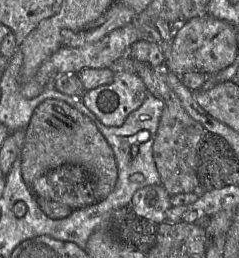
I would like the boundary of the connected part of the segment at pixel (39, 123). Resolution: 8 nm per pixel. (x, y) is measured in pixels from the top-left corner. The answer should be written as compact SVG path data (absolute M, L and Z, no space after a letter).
M58 99L44 100L35 109L26 129L21 157L22 177L31 190L34 183L52 169L63 164L76 164L88 171L96 202L101 202L113 191L118 178L114 152L96 124Z

